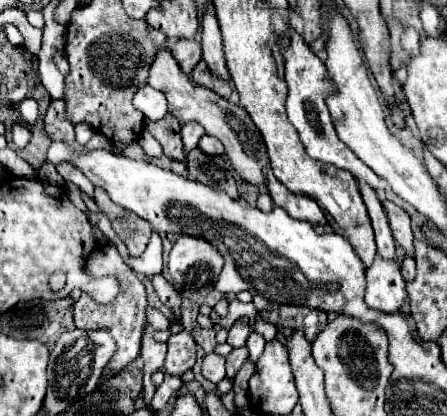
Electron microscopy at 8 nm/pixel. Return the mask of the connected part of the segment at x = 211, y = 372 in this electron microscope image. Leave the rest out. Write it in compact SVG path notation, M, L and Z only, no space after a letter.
M209 353L203 359L203 377L211 383L219 383L225 379L225 357L217 353Z

